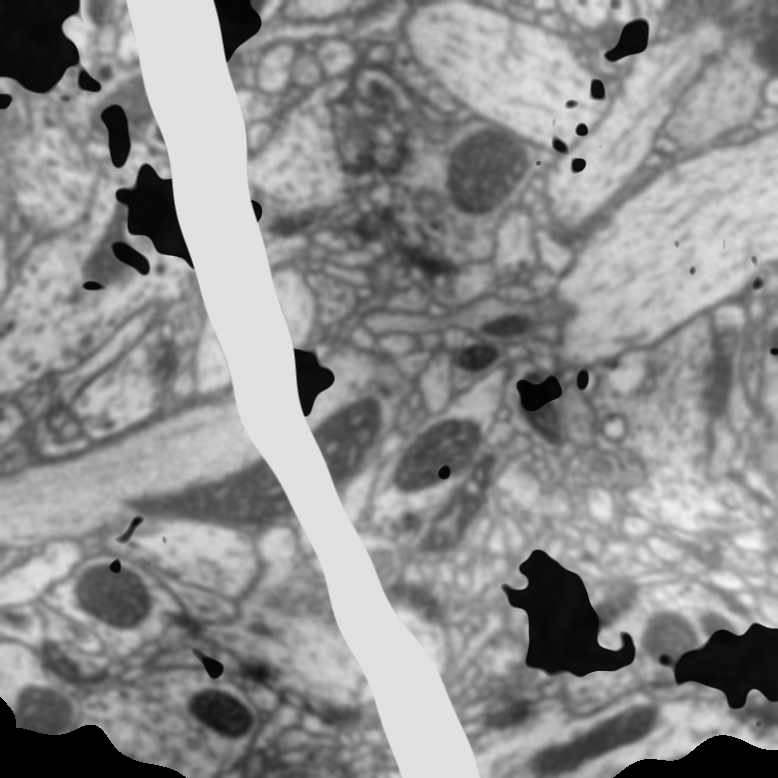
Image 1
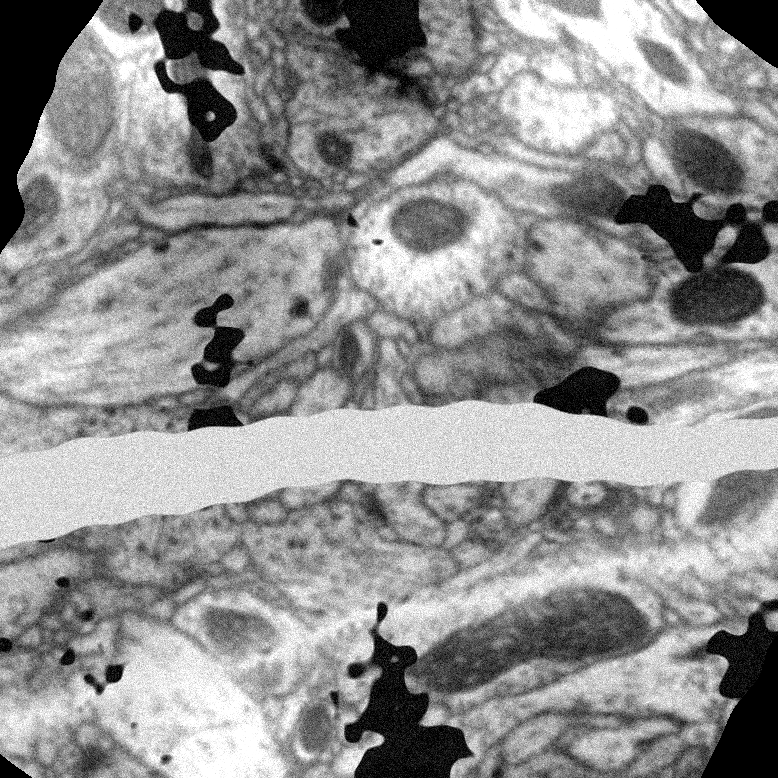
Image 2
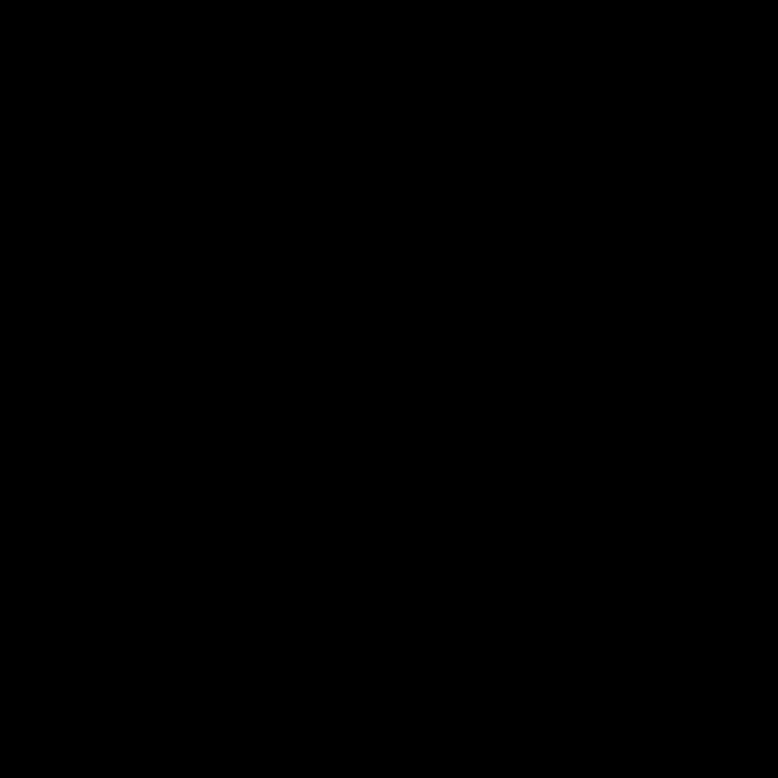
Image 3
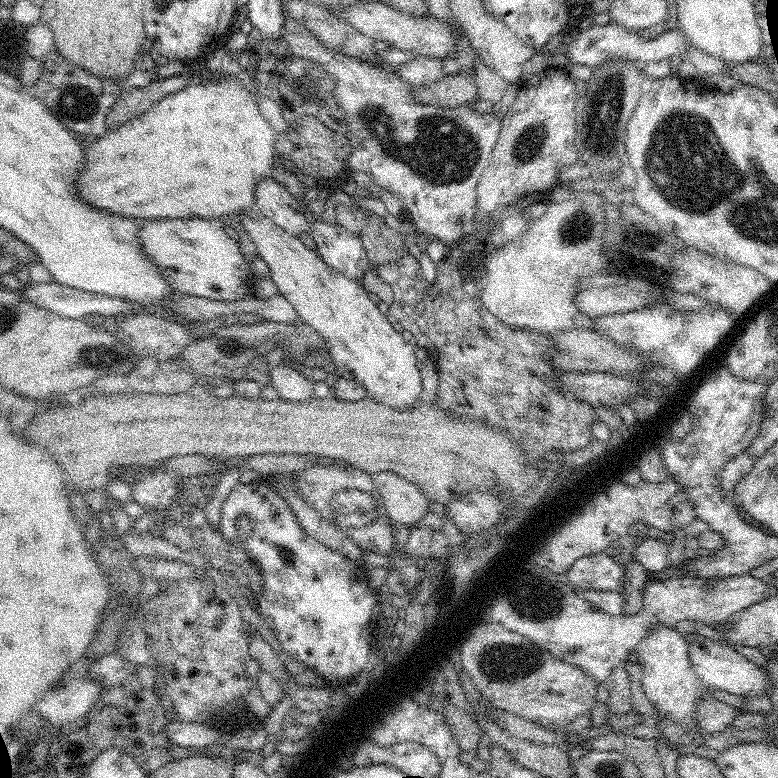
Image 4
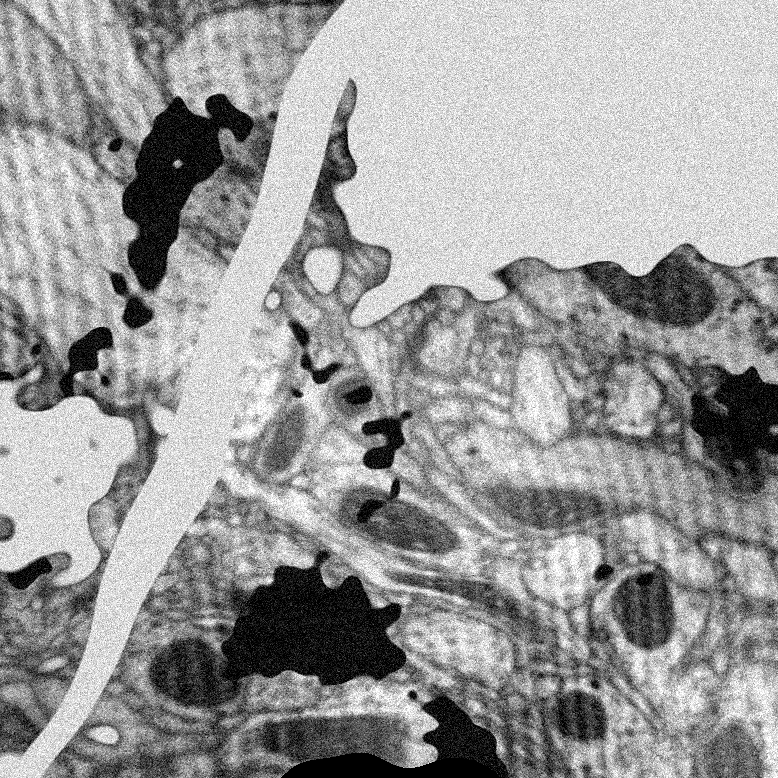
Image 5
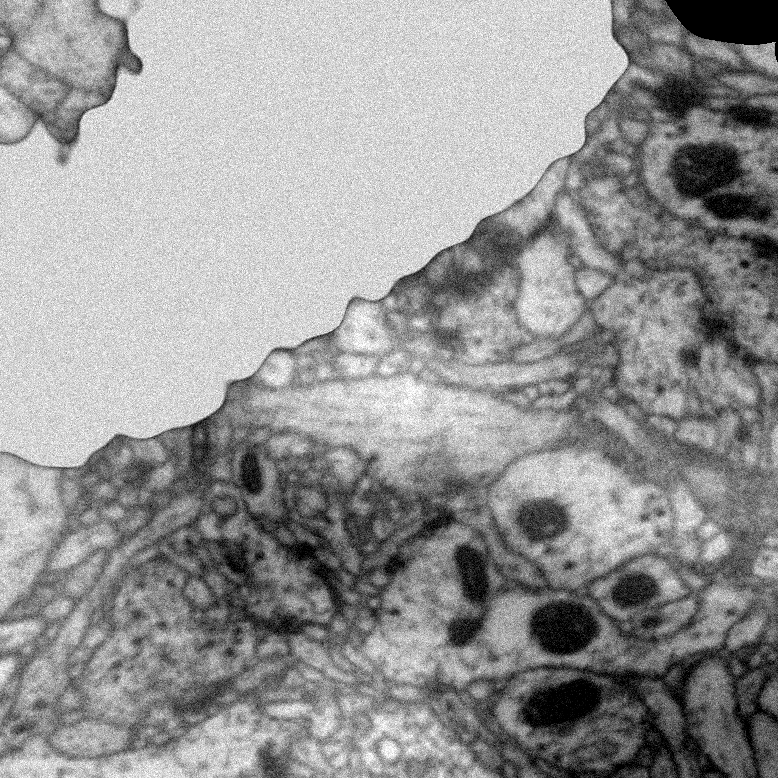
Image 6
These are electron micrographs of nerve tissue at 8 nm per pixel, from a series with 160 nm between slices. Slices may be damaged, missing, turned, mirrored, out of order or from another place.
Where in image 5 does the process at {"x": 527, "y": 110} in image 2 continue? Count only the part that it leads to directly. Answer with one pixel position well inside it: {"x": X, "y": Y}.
{"x": 449, "y": 638}

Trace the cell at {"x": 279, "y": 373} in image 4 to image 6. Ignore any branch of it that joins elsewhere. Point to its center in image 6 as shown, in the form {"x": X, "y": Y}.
{"x": 277, "y": 369}

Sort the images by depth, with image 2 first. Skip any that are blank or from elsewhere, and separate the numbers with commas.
2, 5, 1, 6, 4

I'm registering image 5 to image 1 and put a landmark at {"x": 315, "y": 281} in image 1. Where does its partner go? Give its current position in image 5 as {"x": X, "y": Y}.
{"x": 505, "y": 338}

